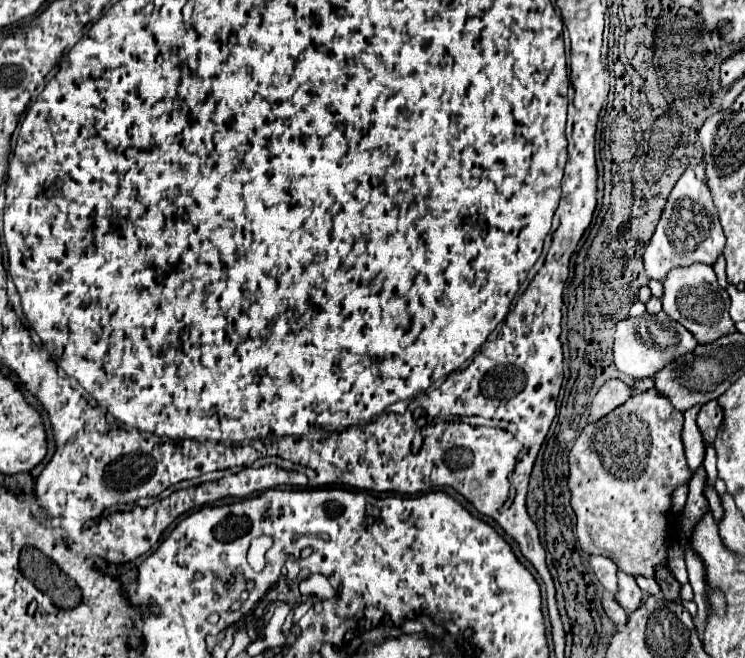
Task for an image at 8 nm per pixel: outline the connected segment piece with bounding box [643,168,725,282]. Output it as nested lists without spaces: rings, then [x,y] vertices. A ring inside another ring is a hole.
[[[687,168],[673,186],[667,204],[663,208],[661,220],[655,228],[655,234],[651,236],[651,242],[643,252],[645,272],[649,278],[661,282],[673,266],[691,266],[693,262],[705,262],[711,266],[723,252],[723,246],[725,246],[725,234],[721,230],[709,186],[703,180],[697,180],[693,168]]]

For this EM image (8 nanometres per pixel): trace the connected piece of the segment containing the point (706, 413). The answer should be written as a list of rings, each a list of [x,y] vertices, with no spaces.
[[[707,402],[701,406],[699,410],[699,416],[697,416],[697,424],[701,426],[701,432],[705,436],[705,444],[713,442],[715,440],[715,434],[719,430],[719,424],[721,424],[721,418],[723,418],[723,412],[721,412],[721,406],[717,402]]]

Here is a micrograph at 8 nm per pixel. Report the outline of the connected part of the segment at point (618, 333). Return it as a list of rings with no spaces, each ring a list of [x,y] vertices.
[[[665,312],[643,314],[637,318],[625,318],[617,322],[615,326],[615,344],[613,344],[613,364],[619,372],[633,376],[633,378],[645,378],[653,376],[667,364],[675,362],[675,358],[691,352],[697,346],[697,340],[689,334],[687,328],[683,328],[679,322],[669,318]]]

